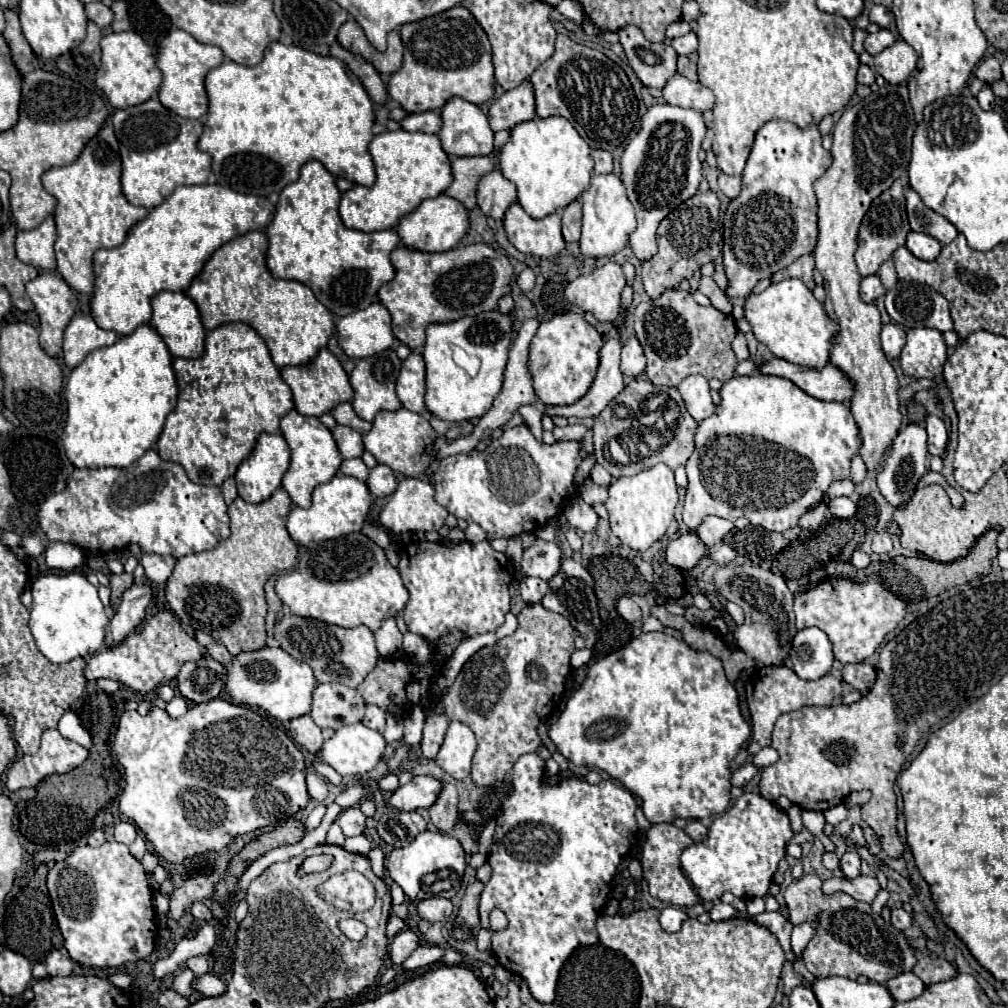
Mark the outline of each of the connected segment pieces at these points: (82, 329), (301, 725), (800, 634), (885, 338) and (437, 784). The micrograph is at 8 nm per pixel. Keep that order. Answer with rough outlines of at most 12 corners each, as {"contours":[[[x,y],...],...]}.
{"contours":[[[75,315],[65,329],[63,357],[77,367],[91,351],[113,345],[115,331],[91,315]],[[309,715],[291,721],[289,737],[307,753],[319,753],[333,737]],[[817,627],[797,631],[789,657],[811,681],[833,665],[829,637]],[[893,323],[883,325],[881,345],[887,359],[899,357],[905,331]],[[415,775],[391,793],[399,811],[429,809],[443,783],[431,775]]]}

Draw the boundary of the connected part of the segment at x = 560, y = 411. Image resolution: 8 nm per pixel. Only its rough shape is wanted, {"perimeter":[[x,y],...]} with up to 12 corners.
{"perimeter":[[621,329],[601,349],[591,389],[573,405],[545,405],[549,417],[597,417],[621,393]]}

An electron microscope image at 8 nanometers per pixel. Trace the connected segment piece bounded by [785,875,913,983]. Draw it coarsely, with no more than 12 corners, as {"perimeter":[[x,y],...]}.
{"perimeter":[[803,875],[785,889],[793,925],[821,915],[803,951],[815,977],[885,983],[911,971],[905,935]]}

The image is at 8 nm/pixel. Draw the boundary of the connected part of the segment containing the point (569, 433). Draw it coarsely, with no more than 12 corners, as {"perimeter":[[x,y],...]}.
{"perimeter":[[582,424],[555,426],[557,441],[579,441],[587,429]]}

